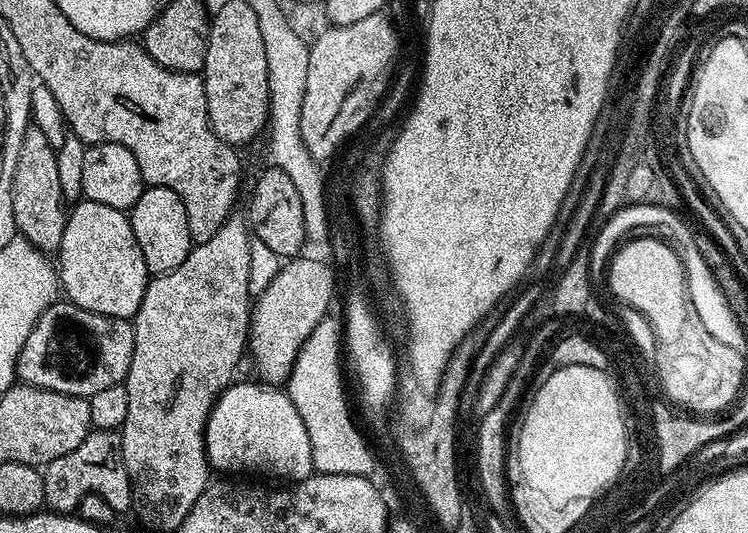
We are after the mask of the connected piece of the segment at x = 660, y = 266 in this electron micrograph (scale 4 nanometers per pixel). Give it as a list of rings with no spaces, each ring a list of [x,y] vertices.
[[[632,240],[626,244],[611,257],[606,281],[621,305],[628,305],[644,316],[651,335],[657,336],[660,344],[674,342],[678,338],[680,324],[690,322],[685,267],[681,257],[675,247],[667,248],[660,240]]]

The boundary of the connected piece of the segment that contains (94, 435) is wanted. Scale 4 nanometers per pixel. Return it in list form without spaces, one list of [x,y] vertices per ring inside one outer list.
[[[92,430],[78,446],[78,450],[70,450],[62,454],[62,458],[54,458],[54,462],[43,465],[44,503],[57,514],[72,514],[79,509],[82,498],[93,492],[106,502],[117,514],[127,513],[132,506],[132,487],[128,471],[122,458],[120,433],[116,430]]]

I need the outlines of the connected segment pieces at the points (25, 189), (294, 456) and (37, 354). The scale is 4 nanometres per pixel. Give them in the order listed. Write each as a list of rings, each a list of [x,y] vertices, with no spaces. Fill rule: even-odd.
[[[33,124],[27,128],[21,153],[18,154],[18,163],[11,182],[11,198],[19,235],[45,254],[59,251],[62,234],[65,233],[67,211],[63,208],[65,205],[61,194],[56,151],[54,145],[47,141],[46,134]]]
[[[233,382],[217,398],[208,415],[208,425],[204,428],[204,452],[208,456],[209,465],[220,472],[265,472],[268,476],[281,476],[284,482],[305,480],[314,472],[312,447],[298,410],[287,391],[263,382],[255,383]]]
[[[71,302],[60,303],[51,304],[38,318],[34,330],[30,330],[16,362],[17,377],[34,388],[46,388],[49,392],[85,398],[98,394],[98,390],[110,390],[110,386],[124,384],[128,379],[130,362],[134,358],[136,330],[133,321],[122,316],[103,316]]]

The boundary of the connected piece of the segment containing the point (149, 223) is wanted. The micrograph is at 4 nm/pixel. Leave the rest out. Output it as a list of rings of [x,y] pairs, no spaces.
[[[145,187],[138,202],[130,210],[130,219],[134,238],[138,238],[138,246],[142,250],[142,258],[146,262],[149,273],[169,272],[182,262],[193,250],[190,222],[186,222],[186,206],[182,206],[182,198],[169,188]]]

